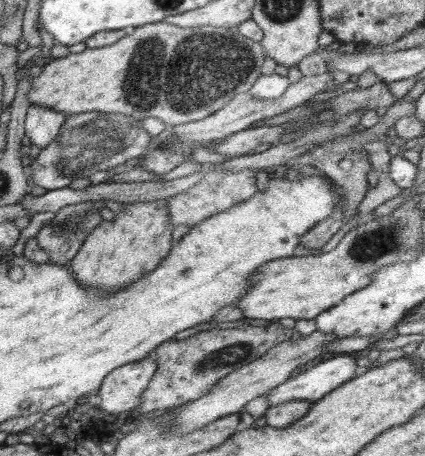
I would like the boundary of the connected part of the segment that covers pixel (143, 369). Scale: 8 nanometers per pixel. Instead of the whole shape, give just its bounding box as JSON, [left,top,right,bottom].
[97,355,156,414]

